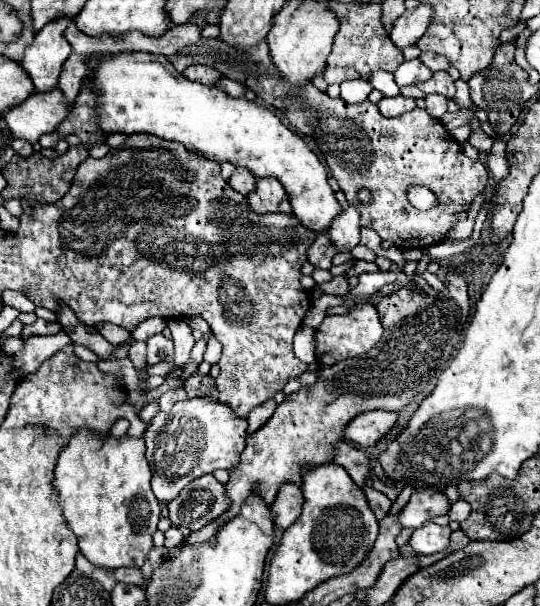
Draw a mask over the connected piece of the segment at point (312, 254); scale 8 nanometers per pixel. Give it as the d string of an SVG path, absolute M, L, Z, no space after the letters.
M318 234L316 240L312 242L312 246L306 250L308 262L314 264L316 268L322 268L322 270L330 270L332 268L334 254L338 254L338 250L334 250L328 234Z

